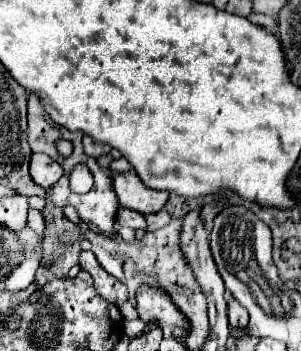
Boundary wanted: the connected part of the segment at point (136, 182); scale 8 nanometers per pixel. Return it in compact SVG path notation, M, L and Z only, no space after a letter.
M114 173L112 181L114 181L114 191L118 195L120 205L134 209L142 215L158 213L168 201L166 191L154 191L154 189L146 187L142 183L142 179L138 179L136 173L128 173L128 175Z

